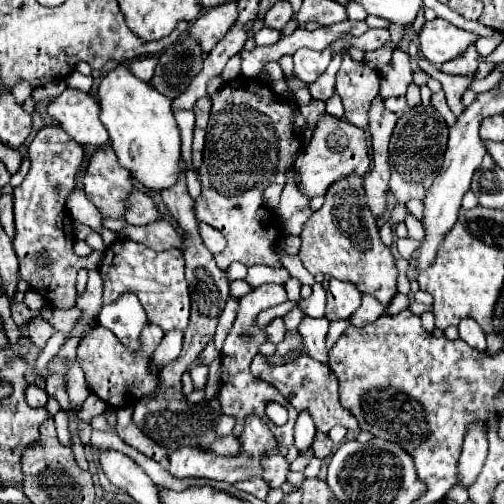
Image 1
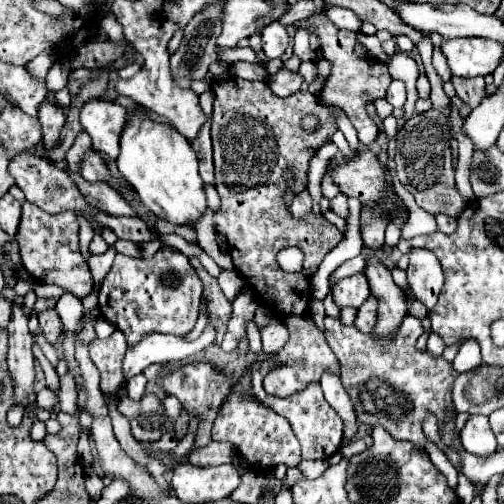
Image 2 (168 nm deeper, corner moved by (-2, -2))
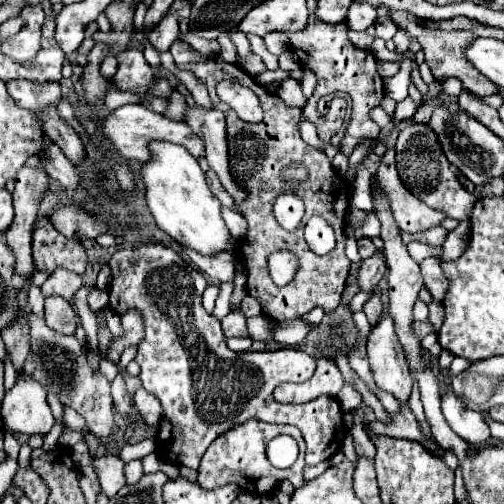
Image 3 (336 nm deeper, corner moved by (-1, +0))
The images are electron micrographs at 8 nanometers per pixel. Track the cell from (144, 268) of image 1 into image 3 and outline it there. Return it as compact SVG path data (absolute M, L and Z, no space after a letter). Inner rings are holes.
M146 243L134 249L120 249L112 255L110 269L112 269L112 281L108 285L108 295L110 295L108 307L118 315L126 311L138 311L144 319L146 337L136 345L138 351L134 361L140 365L140 379L144 389L154 397L158 397L164 409L164 419L158 427L158 437L156 437L156 455L162 461L198 469L204 451L218 435L222 435L222 431L228 431L230 427L244 423L244 419L252 419L252 417L266 423L296 425L306 441L306 465L318 465L320 461L326 461L336 451L340 451L346 431L344 431L342 407L334 397L320 395L318 399L300 405L282 405L272 397L272 391L280 383L286 381L300 383L312 377L316 363L308 353L292 347L278 349L278 351L264 351L264 353L236 353L228 349L226 337L220 329L220 321L202 309L200 299L202 299L202 291L208 285L204 273L188 265L170 247ZM170 311L188 313L192 317L192 327L174 327L170 319Z

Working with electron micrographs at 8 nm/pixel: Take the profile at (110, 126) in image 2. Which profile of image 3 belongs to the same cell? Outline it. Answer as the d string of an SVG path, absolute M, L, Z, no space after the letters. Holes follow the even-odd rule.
M122 105L114 111L108 113L108 117L100 119L100 131L102 135L110 141L110 145L116 147L116 151L128 159L128 161L138 161L144 163L150 155L146 155L146 143L160 139L160 141L170 141L170 143L178 143L182 147L186 147L194 157L204 155L204 147L202 141L198 137L192 135L192 131L186 127L184 121L172 121L160 113L150 111L144 105Z

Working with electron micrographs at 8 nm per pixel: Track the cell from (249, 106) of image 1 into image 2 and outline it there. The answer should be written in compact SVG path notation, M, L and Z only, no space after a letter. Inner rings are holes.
M227 77L223 83L215 81L211 91L215 95L211 139L217 191L221 197L221 211L213 215L213 225L217 233L229 237L229 255L235 269L259 295L259 301L269 303L281 321L285 321L289 341L273 355L281 363L265 377L263 385L265 391L275 397L289 397L303 391L311 381L317 383L325 371L341 375L339 361L327 345L325 335L307 315L311 277L319 269L323 257L343 239L343 233L323 215L315 215L313 211L303 219L295 219L283 199L285 191L297 195L307 189L309 161L321 145L331 141L339 127L335 117L327 113L327 107L309 91L297 91L295 95L281 99L271 93L267 83L251 83L239 77ZM309 113L315 113L321 119L321 129L315 133L301 129L301 119ZM283 165L295 165L295 181L283 179ZM289 245L299 247L305 253L305 267L301 273L287 273L277 265L277 253Z

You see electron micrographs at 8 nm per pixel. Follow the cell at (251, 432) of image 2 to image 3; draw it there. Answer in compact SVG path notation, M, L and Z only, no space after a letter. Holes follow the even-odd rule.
M248 419L246 423L240 423L238 427L228 429L226 433L222 433L204 453L202 463L200 463L200 471L198 471L198 483L206 489L214 489L218 485L224 483L238 483L242 489L250 489L258 495L266 495L270 491L274 491L274 487L282 481L282 479L290 479L294 487L300 487L304 483L302 479L302 469L304 469L304 439L300 435L300 431L292 425L272 425L266 421L258 421L258 419ZM278 435L290 435L298 441L300 453L298 459L292 467L288 469L276 469L268 457L266 457L266 445L278 437Z

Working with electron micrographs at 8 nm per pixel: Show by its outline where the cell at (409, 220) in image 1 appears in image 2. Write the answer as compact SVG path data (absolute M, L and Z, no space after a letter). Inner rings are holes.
M415 249L409 253L411 263L407 269L409 285L415 297L431 309L437 303L437 295L443 287L443 271L437 257L427 249Z

